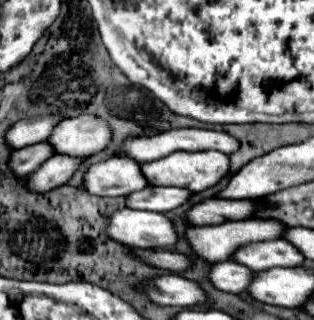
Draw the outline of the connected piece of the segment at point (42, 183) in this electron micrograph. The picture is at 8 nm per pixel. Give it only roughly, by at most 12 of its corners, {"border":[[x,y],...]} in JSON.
{"border":[[55,154],[31,174],[37,192],[67,184],[85,158]]}

